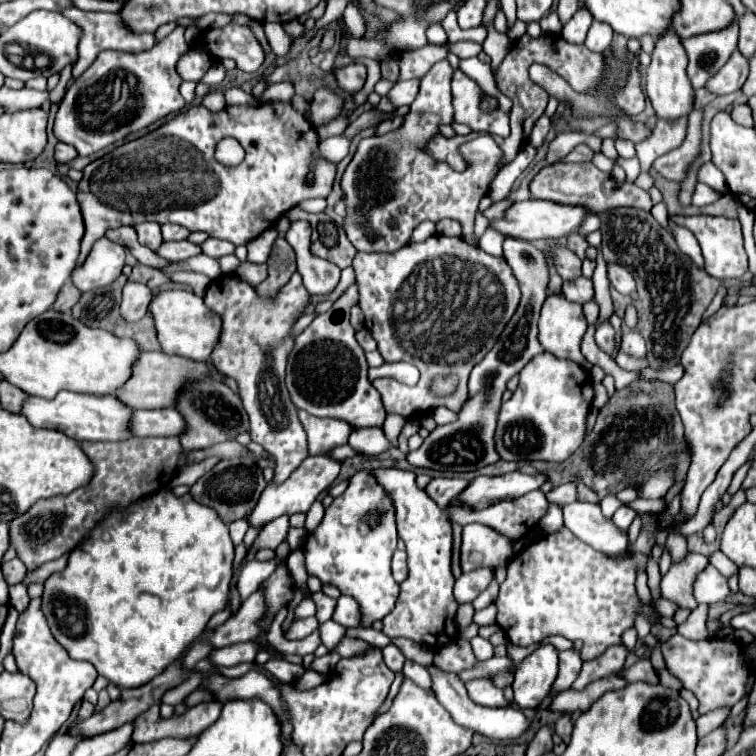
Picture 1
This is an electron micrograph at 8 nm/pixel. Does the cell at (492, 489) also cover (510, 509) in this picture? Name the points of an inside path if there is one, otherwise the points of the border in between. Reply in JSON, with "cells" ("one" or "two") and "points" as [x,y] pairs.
{"cells":"two","points":[[474,510],[488,509],[489,505],[496,502],[513,500],[514,498],[524,496],[528,492],[532,492]]}

